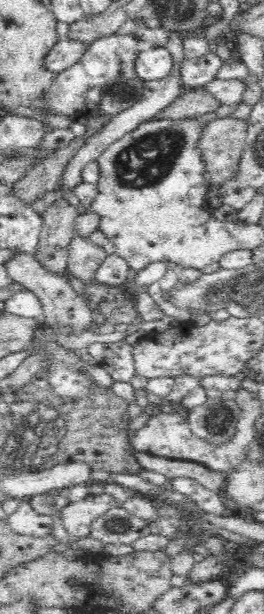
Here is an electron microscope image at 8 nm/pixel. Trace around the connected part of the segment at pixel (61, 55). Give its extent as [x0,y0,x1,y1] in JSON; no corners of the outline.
[42,39,87,75]

